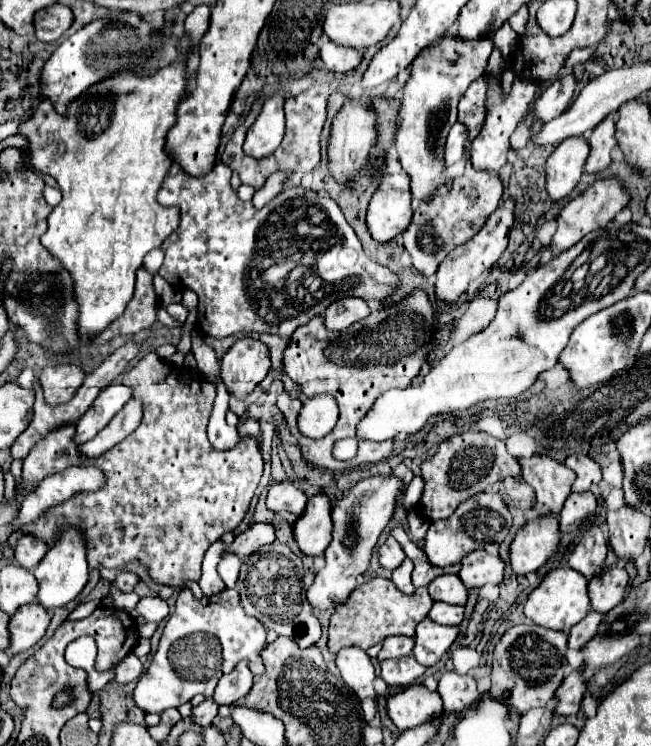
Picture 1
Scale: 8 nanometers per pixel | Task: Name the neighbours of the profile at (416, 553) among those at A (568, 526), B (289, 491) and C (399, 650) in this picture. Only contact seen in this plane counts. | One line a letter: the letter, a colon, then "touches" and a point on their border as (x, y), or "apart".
A: apart
B: apart
C: apart

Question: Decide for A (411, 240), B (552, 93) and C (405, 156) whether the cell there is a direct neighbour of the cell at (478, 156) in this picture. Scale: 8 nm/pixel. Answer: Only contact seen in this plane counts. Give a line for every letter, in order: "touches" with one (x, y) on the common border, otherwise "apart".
A: touches (481, 170)
B: touches (533, 101)
C: touches (487, 61)

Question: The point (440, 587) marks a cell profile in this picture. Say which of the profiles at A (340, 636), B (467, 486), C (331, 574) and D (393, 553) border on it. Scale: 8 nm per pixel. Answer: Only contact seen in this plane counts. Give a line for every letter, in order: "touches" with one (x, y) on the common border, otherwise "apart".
A: touches (430, 594)
B: apart
C: apart
D: apart

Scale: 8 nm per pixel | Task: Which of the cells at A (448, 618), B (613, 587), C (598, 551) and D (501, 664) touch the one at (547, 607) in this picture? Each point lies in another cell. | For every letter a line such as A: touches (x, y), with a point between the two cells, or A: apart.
A: apart
B: touches (588, 595)
C: touches (577, 572)
D: touches (547, 627)

